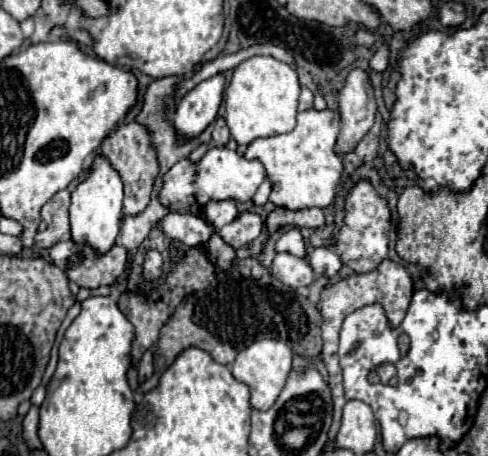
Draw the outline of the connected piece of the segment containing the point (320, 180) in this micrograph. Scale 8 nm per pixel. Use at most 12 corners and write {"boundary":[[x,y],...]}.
{"boundary":[[336,111],[298,113],[294,131],[254,139],[284,209],[328,207],[344,165]]}

